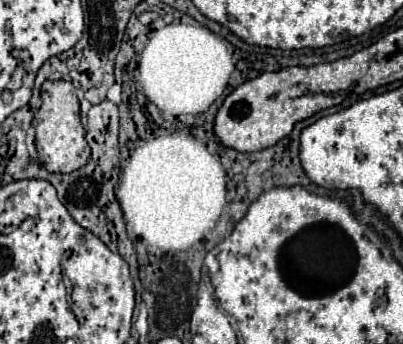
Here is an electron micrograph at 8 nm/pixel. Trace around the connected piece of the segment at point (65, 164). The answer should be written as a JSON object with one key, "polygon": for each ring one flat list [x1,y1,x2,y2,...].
{"polygon":[[48,80,42,84,42,106,36,112,32,126,36,128,36,152,40,164,48,172,72,172,90,160,90,146,80,122,78,96,70,80]]}

